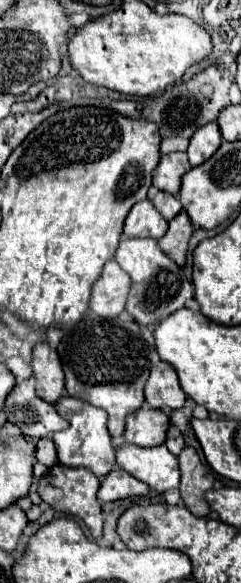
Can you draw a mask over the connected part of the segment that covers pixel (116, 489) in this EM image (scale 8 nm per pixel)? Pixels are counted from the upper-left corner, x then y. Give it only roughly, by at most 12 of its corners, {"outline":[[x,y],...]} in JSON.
{"outline":[[116,468],[104,476],[98,500],[148,494],[148,486]]}

